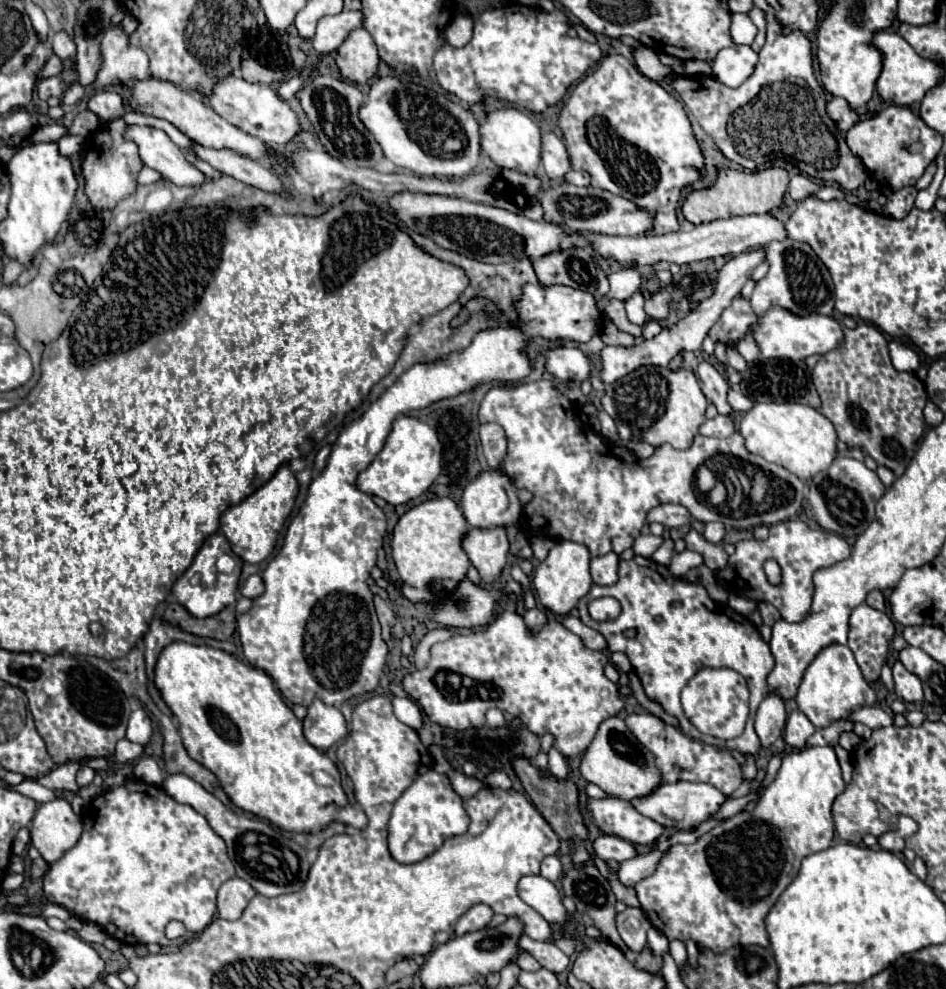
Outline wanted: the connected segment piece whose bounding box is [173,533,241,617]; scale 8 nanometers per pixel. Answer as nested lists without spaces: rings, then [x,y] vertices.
[[[213,533],[209,535],[201,549],[197,551],[193,563],[189,565],[189,569],[177,579],[177,583],[173,585],[173,595],[179,599],[179,603],[193,613],[193,617],[209,617],[213,613],[219,613],[221,609],[225,609],[227,605],[235,603],[235,593],[237,593],[237,585],[239,585],[239,573],[241,573],[241,565],[237,565],[237,569],[231,575],[223,575],[217,571],[215,561],[219,555],[231,555],[235,557],[235,553],[231,551],[231,545],[227,541],[227,537],[223,533]]]

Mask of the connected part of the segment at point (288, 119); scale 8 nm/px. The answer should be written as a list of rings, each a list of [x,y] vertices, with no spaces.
[[[229,75],[225,81],[217,83],[209,95],[209,105],[231,125],[275,147],[289,145],[301,131],[299,115],[291,109],[291,105],[285,99],[281,99],[269,85],[249,83],[239,75]]]

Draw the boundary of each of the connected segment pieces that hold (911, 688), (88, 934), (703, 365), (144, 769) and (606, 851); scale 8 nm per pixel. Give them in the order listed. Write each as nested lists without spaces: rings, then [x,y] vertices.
[[[897,661],[893,665],[893,677],[895,677],[895,693],[897,697],[901,697],[905,703],[915,703],[915,701],[923,701],[923,689],[921,689],[921,681],[909,673],[901,661]]]
[[[85,923],[83,929],[81,929],[81,933],[79,933],[79,937],[81,937],[83,941],[87,941],[87,943],[103,943],[105,937],[107,937],[107,933],[105,933],[99,925]]]
[[[701,361],[699,369],[697,369],[697,377],[701,381],[701,389],[705,393],[705,397],[717,407],[717,411],[721,415],[729,415],[733,409],[727,403],[727,391],[729,391],[729,383],[725,379],[725,375],[711,365],[709,361]]]
[[[143,755],[135,763],[135,777],[141,779],[141,781],[145,781],[145,783],[157,785],[157,787],[161,787],[163,785],[163,779],[165,779],[165,775],[159,769],[159,765],[155,763],[155,759],[153,757],[147,757],[147,755]]]
[[[601,835],[595,843],[593,843],[593,851],[595,855],[599,855],[603,861],[615,859],[615,861],[625,861],[625,859],[633,859],[637,855],[637,849],[633,843],[615,837],[615,835]]]

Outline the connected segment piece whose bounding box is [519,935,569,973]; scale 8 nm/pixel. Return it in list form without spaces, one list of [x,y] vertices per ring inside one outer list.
[[[521,937],[519,939],[519,945],[521,949],[525,949],[527,953],[531,953],[539,963],[541,967],[553,971],[553,973],[561,973],[567,969],[569,965],[569,957],[553,943],[541,943],[541,941],[533,941],[531,937]]]

